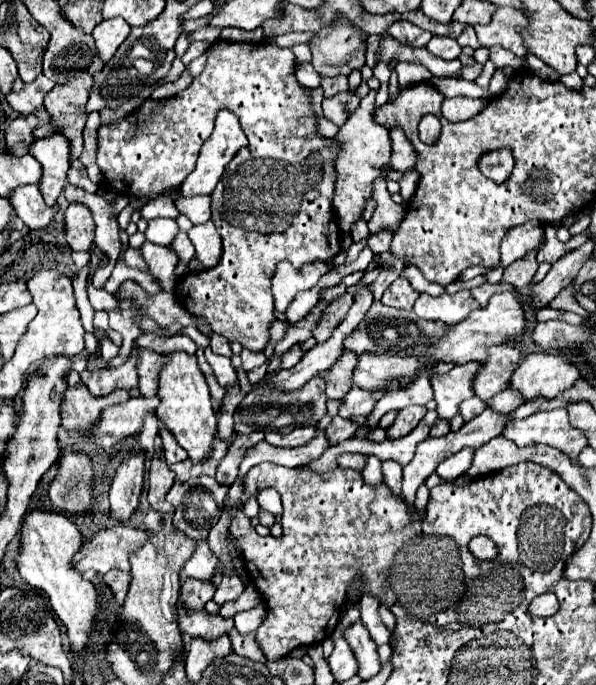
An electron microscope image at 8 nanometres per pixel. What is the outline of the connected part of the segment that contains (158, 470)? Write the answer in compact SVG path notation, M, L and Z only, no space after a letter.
M162 451L154 453L154 459L150 463L150 473L148 473L148 501L154 509L164 503L166 493L174 485L174 471L166 465Z

